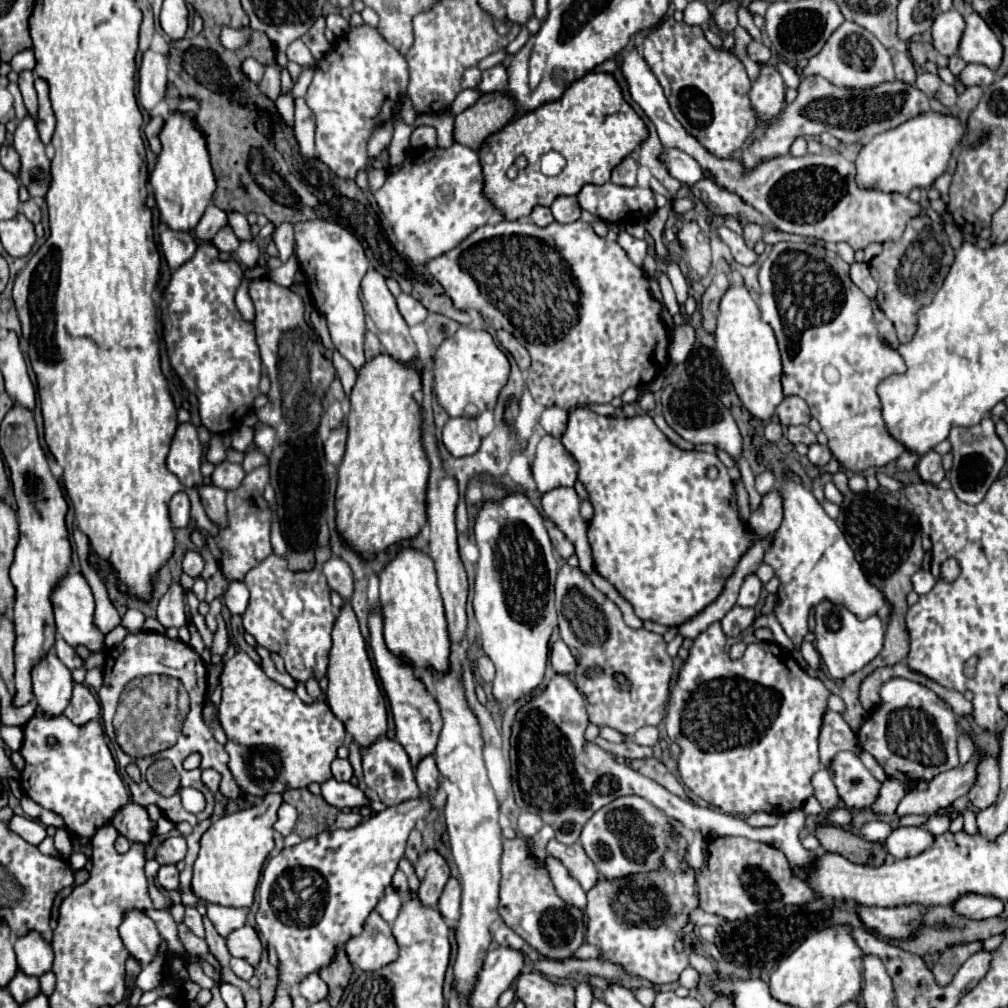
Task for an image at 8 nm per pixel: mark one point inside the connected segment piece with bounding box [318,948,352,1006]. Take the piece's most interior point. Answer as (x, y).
(337, 973)

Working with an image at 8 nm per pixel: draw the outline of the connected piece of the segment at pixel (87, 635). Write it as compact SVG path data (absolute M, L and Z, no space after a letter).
M68 572L64 578L60 578L56 588L52 590L50 600L52 600L52 608L54 608L56 630L62 634L62 638L70 646L84 644L90 652L106 650L104 648L104 636L94 626L94 596L92 596L92 590L90 590L88 582L84 580L84 576L80 572Z

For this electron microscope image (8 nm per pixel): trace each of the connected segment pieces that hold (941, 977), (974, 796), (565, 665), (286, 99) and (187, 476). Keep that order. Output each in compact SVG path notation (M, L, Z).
M970 942L970 944L958 944L958 946L952 946L948 950L944 950L938 958L938 962L934 964L932 968L932 974L938 982L938 986L946 986L950 984L950 980L954 978L954 974L958 972L958 968L966 962L968 956L972 956L974 952L982 950L982 944L980 942Z
M982 758L982 762L978 766L978 780L976 780L974 788L968 792L970 804L976 810L984 810L984 808L988 808L988 806L992 806L996 802L998 790L1000 790L998 774L1000 774L998 760Z
M558 640L558 642L552 644L550 662L552 662L552 668L556 670L556 674L564 674L564 676L572 674L574 668L576 668L576 660L574 660L570 648L562 640Z
M292 92L278 94L276 106L278 106L278 112L284 116L284 120L288 120L288 124L292 124L292 116L294 116L294 98L292 98Z
M190 422L178 424L178 430L172 438L172 452L168 454L168 470L176 474L186 488L194 488L202 484L200 462L202 444L198 440L196 428Z

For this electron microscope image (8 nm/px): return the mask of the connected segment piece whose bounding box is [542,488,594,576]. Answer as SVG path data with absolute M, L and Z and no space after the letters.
M554 488L542 496L542 510L544 516L550 518L564 536L574 544L580 570L590 576L594 570L592 564L592 550L586 538L586 524L580 518L580 500L574 492L574 488Z

